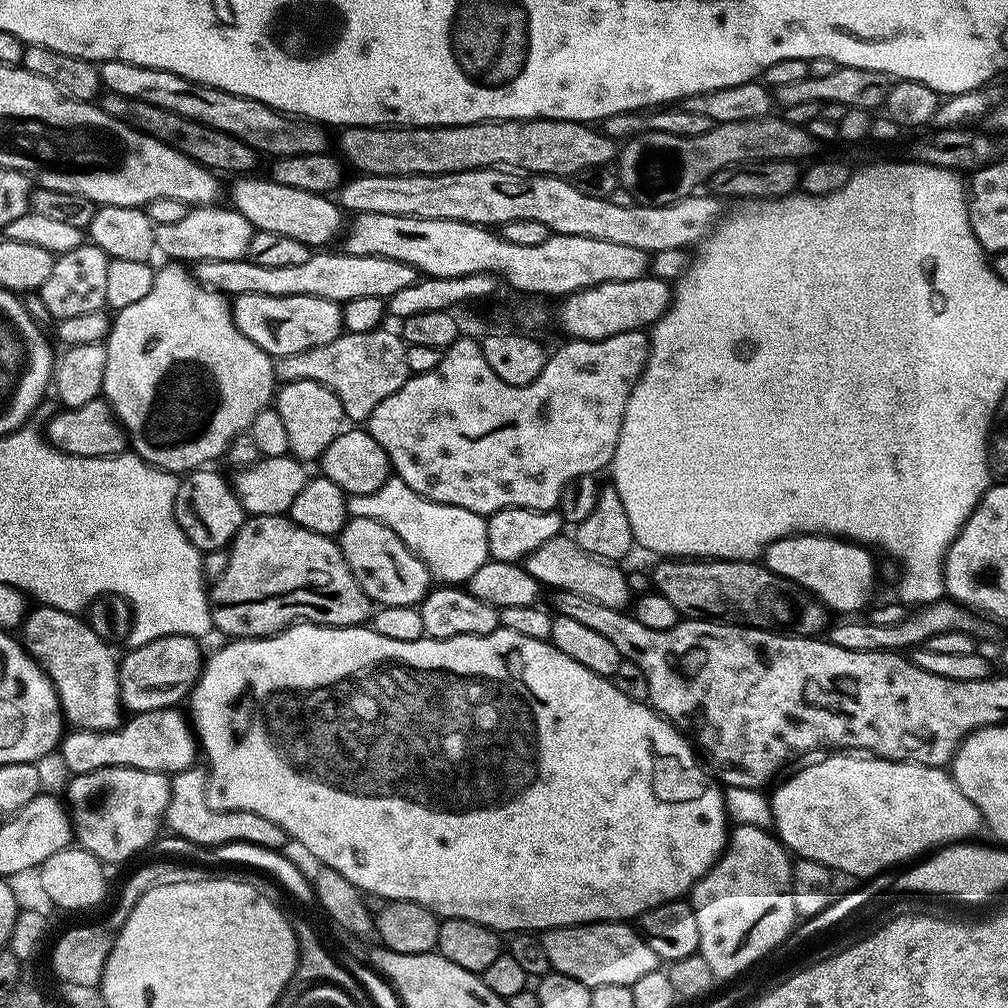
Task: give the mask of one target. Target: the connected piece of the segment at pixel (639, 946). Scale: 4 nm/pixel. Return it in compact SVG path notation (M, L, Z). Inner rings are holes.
M593 922L579 926L568 926L563 930L551 933L546 956L551 967L558 972L565 972L567 976L575 976L589 986L603 986L605 984L632 985L642 978L642 974L657 971L661 963L660 956L648 944L647 939L631 923L628 922Z

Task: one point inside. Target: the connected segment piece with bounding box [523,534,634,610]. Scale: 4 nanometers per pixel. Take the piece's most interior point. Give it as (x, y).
(562, 561)

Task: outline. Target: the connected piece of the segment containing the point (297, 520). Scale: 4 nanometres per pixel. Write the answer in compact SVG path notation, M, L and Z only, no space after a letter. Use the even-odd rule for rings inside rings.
M292 507L237 515L219 550L224 555L225 566L207 577L208 585L202 588L202 608L206 616L208 612L207 619L217 629L220 627L224 636L281 632L307 628L309 624L343 624L356 608L357 586L346 570L331 535L314 526L314 522L306 522L306 518L298 515Z

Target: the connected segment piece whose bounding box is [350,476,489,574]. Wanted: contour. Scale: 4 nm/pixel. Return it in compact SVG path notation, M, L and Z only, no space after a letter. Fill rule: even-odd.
M396 477L376 494L356 493L350 512L352 515L375 513L376 517L401 535L425 569L435 574L464 572L489 559L488 523L485 517L460 505L428 500L418 495L403 477Z

